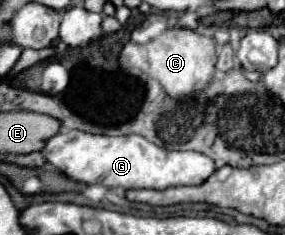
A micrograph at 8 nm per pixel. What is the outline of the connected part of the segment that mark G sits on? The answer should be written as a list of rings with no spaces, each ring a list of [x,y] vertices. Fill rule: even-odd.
[[[81,130],[57,132],[43,146],[43,156],[47,166],[59,170],[63,176],[93,184],[101,182],[107,188],[153,188],[165,190],[167,186],[191,186],[205,182],[213,172],[215,164],[209,156],[199,152],[169,152],[157,148],[143,136],[93,136]]]

